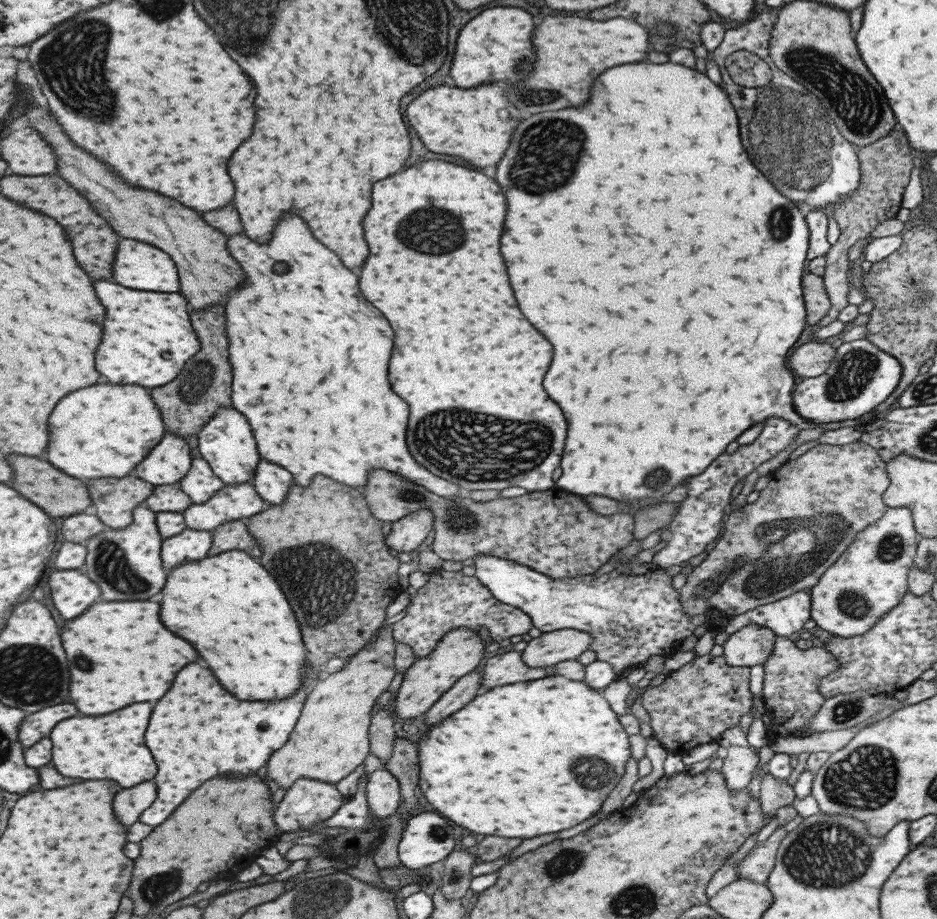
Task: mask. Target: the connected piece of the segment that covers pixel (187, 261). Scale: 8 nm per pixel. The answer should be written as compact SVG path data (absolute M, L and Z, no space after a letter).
M28 104L26 116L30 120L30 126L38 128L38 132L42 132L46 140L50 140L52 148L58 148L58 174L88 198L90 204L94 204L94 208L110 222L110 226L120 236L154 244L156 248L162 248L172 256L180 274L182 294L190 298L188 302L194 310L202 312L208 306L226 304L228 292L238 290L246 282L246 272L228 252L226 236L216 228L208 226L200 218L200 214L196 220L194 210L182 206L172 198L126 186L118 176L106 172L106 166L100 160L94 160L94 156L78 150L62 132L54 116L44 114L42 108Z

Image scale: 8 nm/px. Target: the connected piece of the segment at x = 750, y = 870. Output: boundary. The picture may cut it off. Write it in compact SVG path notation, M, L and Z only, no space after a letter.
M760 843L742 858L738 864L738 877L758 884L766 884L769 874L775 867L776 855L779 848L766 848Z

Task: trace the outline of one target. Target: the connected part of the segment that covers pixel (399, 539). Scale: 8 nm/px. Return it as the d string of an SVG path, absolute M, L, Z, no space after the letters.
M418 510L392 523L392 528L385 540L387 548L396 552L412 552L424 544L430 532L433 532L434 512Z

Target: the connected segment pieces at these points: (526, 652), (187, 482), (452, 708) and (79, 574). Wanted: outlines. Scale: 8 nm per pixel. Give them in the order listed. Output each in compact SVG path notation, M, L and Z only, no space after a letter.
M574 628L546 632L528 642L528 645L522 651L522 660L524 660L528 668L546 668L546 666L554 666L564 660L574 660L578 658L582 652L588 650L592 639L594 638L592 638L588 632Z
M203 458L192 460L188 474L178 484L196 504L204 504L210 496L214 496L224 485L224 482L212 471L210 463Z
M472 671L459 678L436 702L425 712L426 724L438 724L444 718L452 716L460 708L464 708L480 688L481 672Z
M55 570L48 578L52 604L66 620L84 614L100 596L100 588L83 570Z

